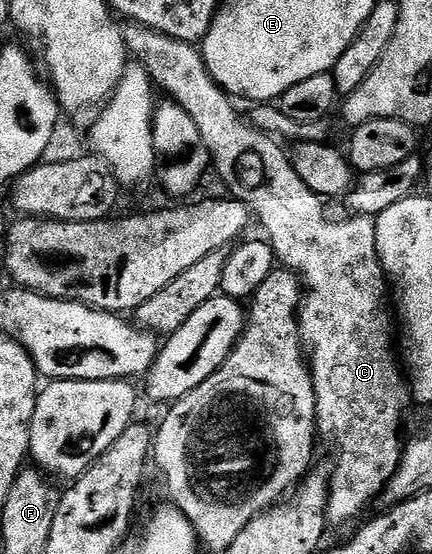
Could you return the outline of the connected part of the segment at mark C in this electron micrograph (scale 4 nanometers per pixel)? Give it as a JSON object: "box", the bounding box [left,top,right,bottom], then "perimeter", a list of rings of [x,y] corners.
{"box":[122,22,413,525],"perimeter":[[[130,22],[122,25],[123,41],[127,44],[128,53],[132,57],[135,56],[138,63],[147,71],[147,75],[151,77],[156,89],[164,88],[166,95],[175,103],[180,104],[189,118],[193,118],[193,122],[197,125],[197,131],[201,134],[201,142],[205,142],[205,146],[211,155],[211,163],[214,171],[219,171],[221,179],[227,183],[227,188],[232,197],[241,202],[245,202],[252,213],[263,223],[266,239],[271,245],[271,249],[275,252],[275,259],[284,268],[290,268],[296,276],[299,277],[304,289],[305,295],[302,304],[299,306],[299,337],[303,340],[303,347],[306,355],[309,357],[309,367],[311,369],[311,377],[313,378],[313,386],[315,387],[315,427],[318,435],[323,436],[329,443],[335,447],[335,468],[330,469],[331,473],[331,489],[329,490],[329,498],[327,499],[327,518],[332,525],[347,524],[350,520],[358,521],[363,511],[370,506],[374,500],[378,501],[383,495],[384,488],[393,478],[393,474],[403,461],[405,449],[405,439],[403,440],[403,411],[407,407],[412,407],[413,397],[409,387],[408,377],[405,375],[404,365],[401,363],[400,357],[397,355],[397,332],[391,329],[391,312],[393,316],[393,308],[387,305],[387,292],[389,293],[389,281],[383,272],[383,263],[377,254],[377,230],[375,229],[375,221],[370,216],[357,216],[354,214],[344,215],[344,220],[334,220],[327,213],[324,197],[318,196],[313,190],[309,190],[309,186],[305,186],[305,182],[301,182],[301,178],[297,178],[297,170],[291,164],[291,157],[288,149],[276,137],[266,136],[260,128],[255,127],[250,119],[245,118],[235,109],[236,101],[232,99],[226,90],[219,87],[219,83],[209,74],[209,70],[203,61],[203,53],[198,47],[189,42],[181,42],[177,38],[169,38],[165,34],[155,32],[152,28],[144,28],[141,24],[133,24]]]}

